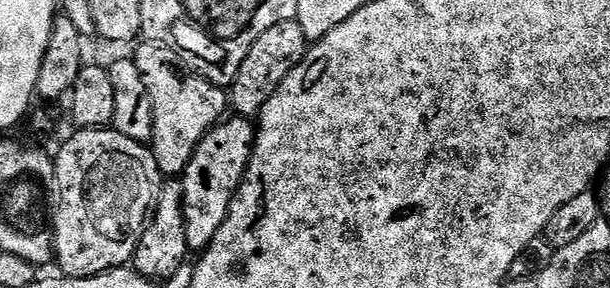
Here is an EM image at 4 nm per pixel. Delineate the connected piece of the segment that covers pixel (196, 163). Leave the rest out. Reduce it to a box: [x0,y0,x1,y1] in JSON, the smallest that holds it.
[181,114,256,253]

